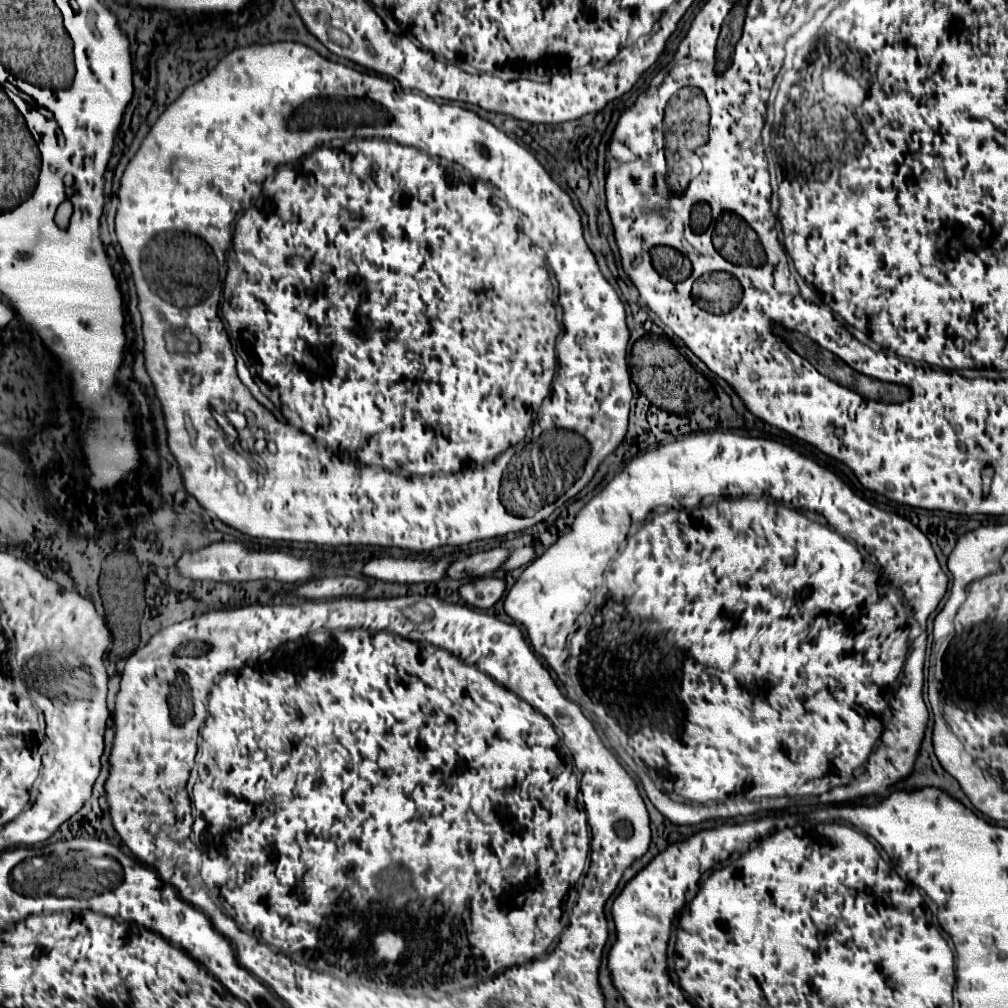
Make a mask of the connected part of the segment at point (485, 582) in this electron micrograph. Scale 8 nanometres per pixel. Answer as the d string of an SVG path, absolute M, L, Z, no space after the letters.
M490 576L490 578L472 580L472 582L464 584L464 586L460 586L460 596L470 606L486 610L486 608L492 608L500 600L504 590L506 590L506 582L502 578Z

